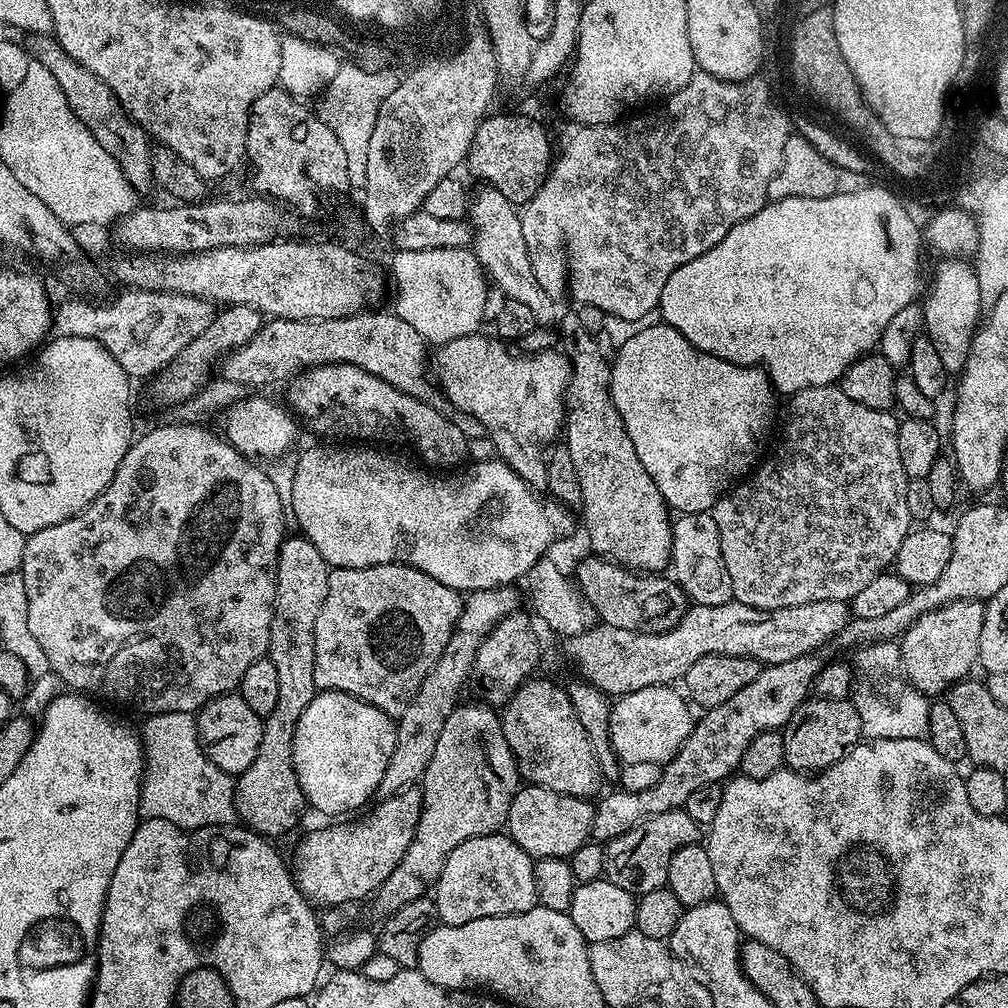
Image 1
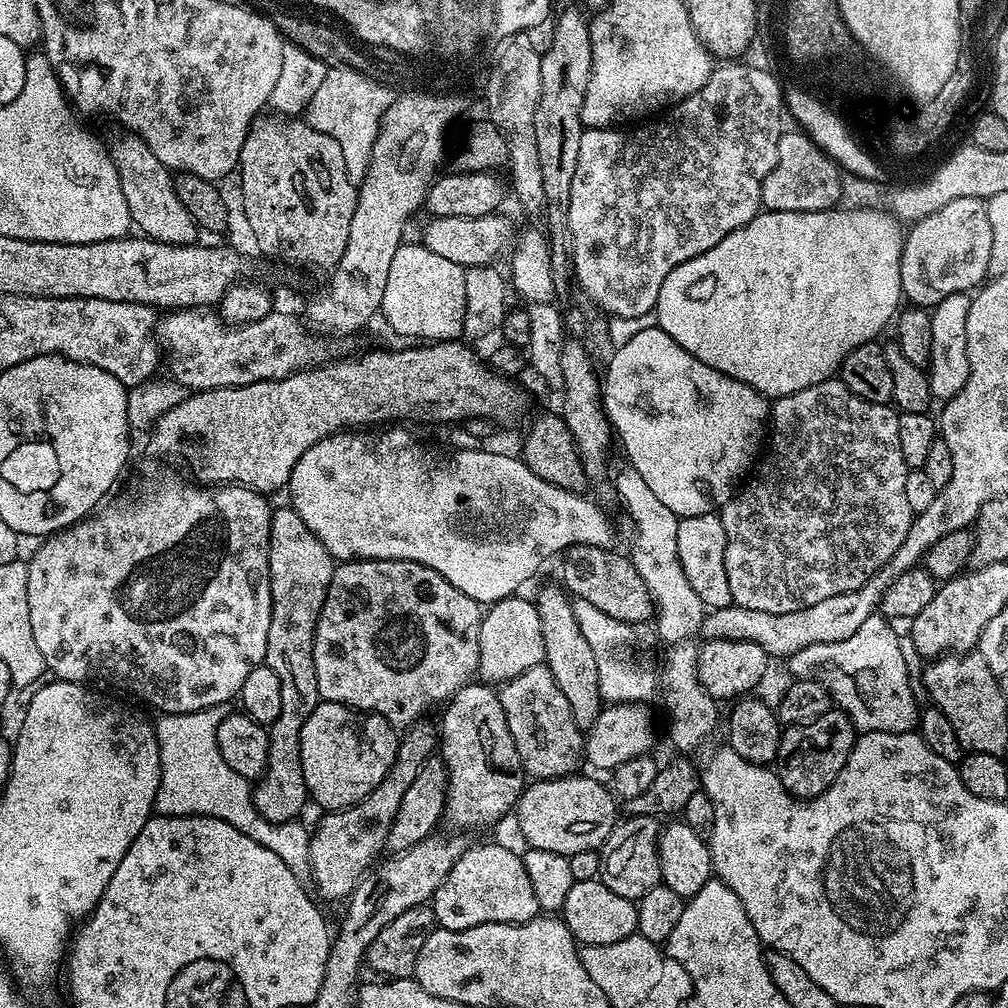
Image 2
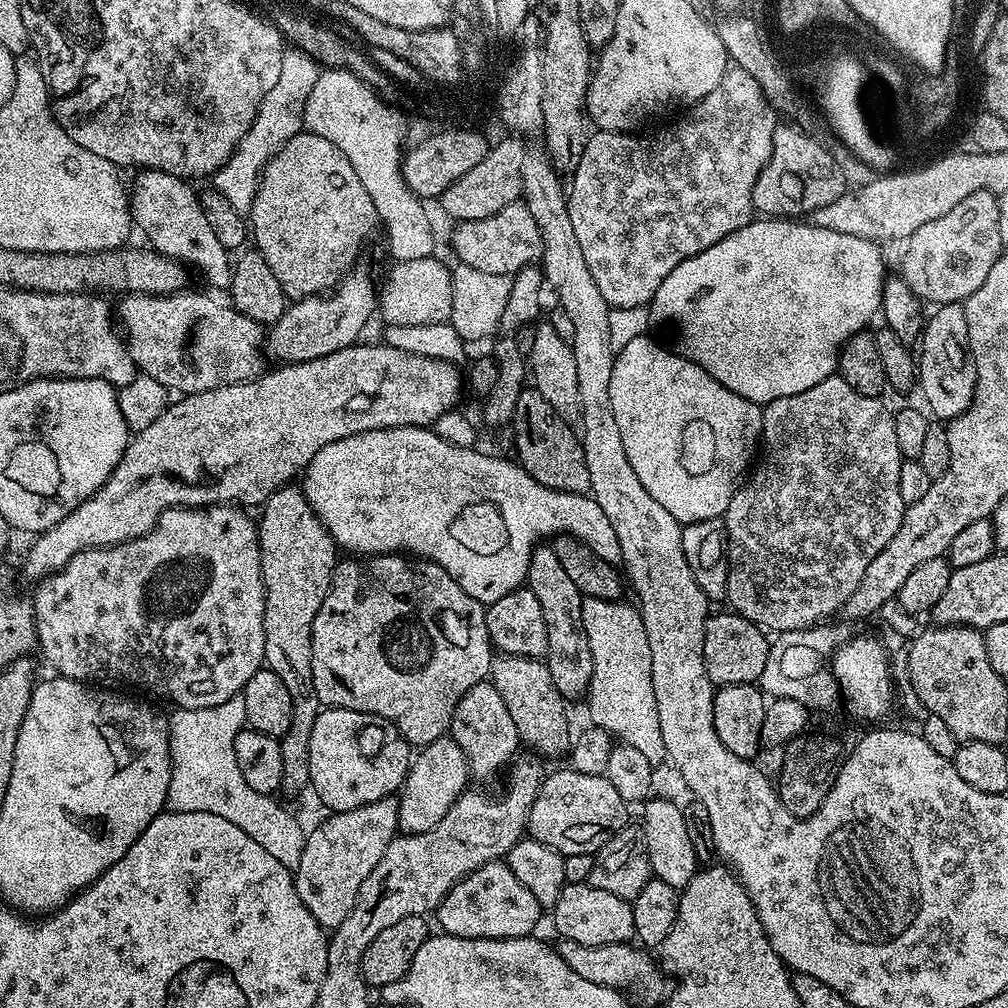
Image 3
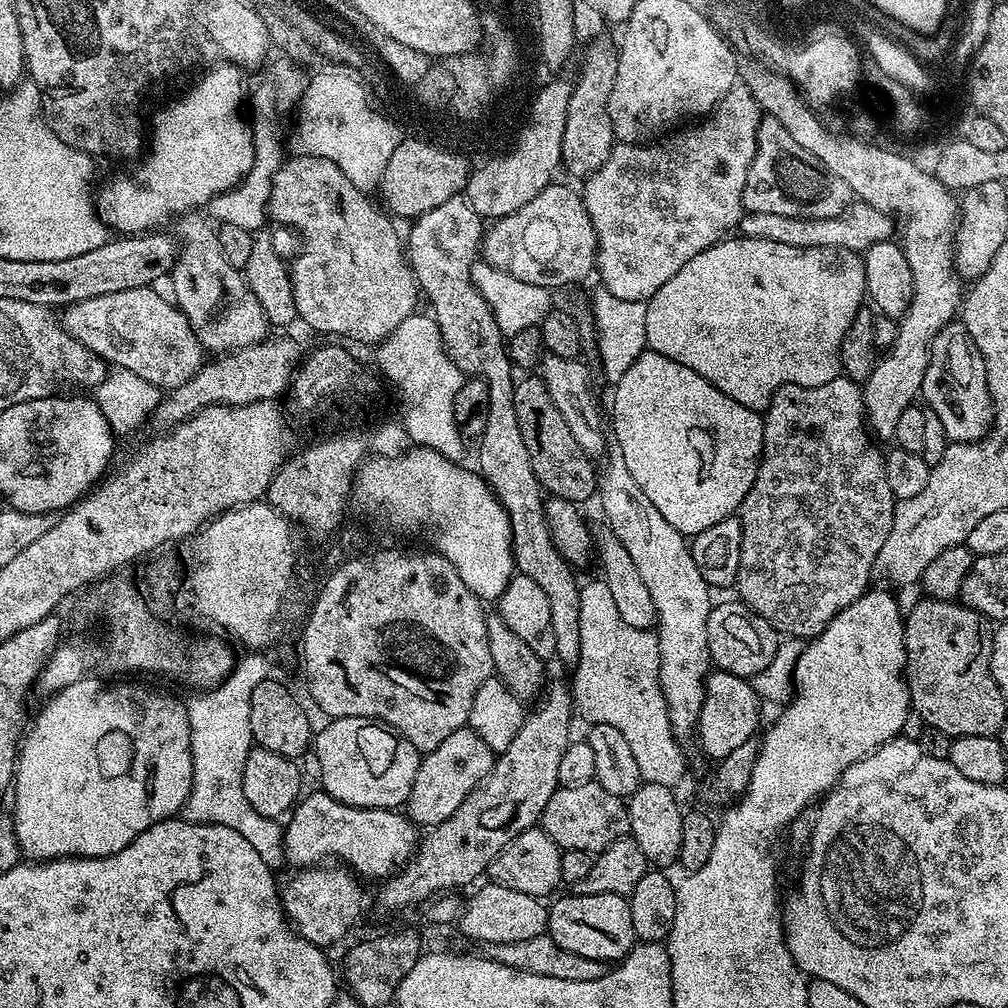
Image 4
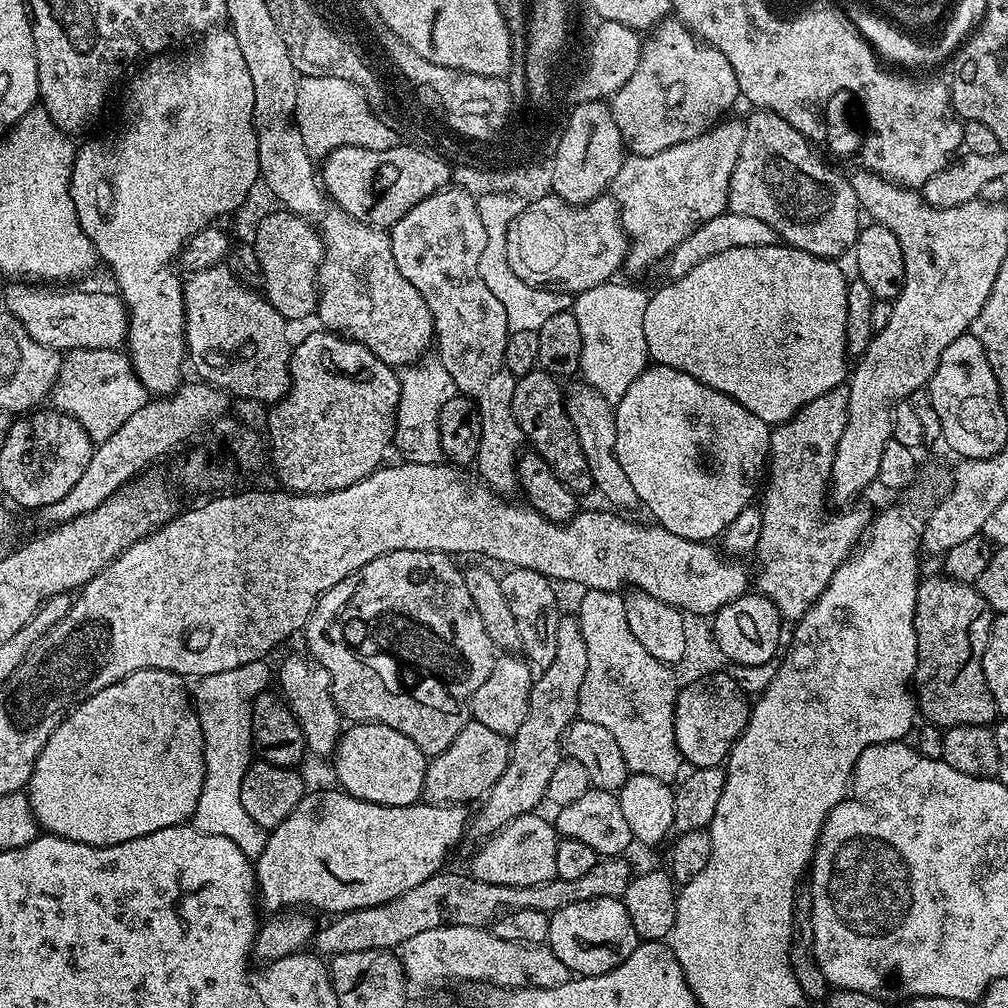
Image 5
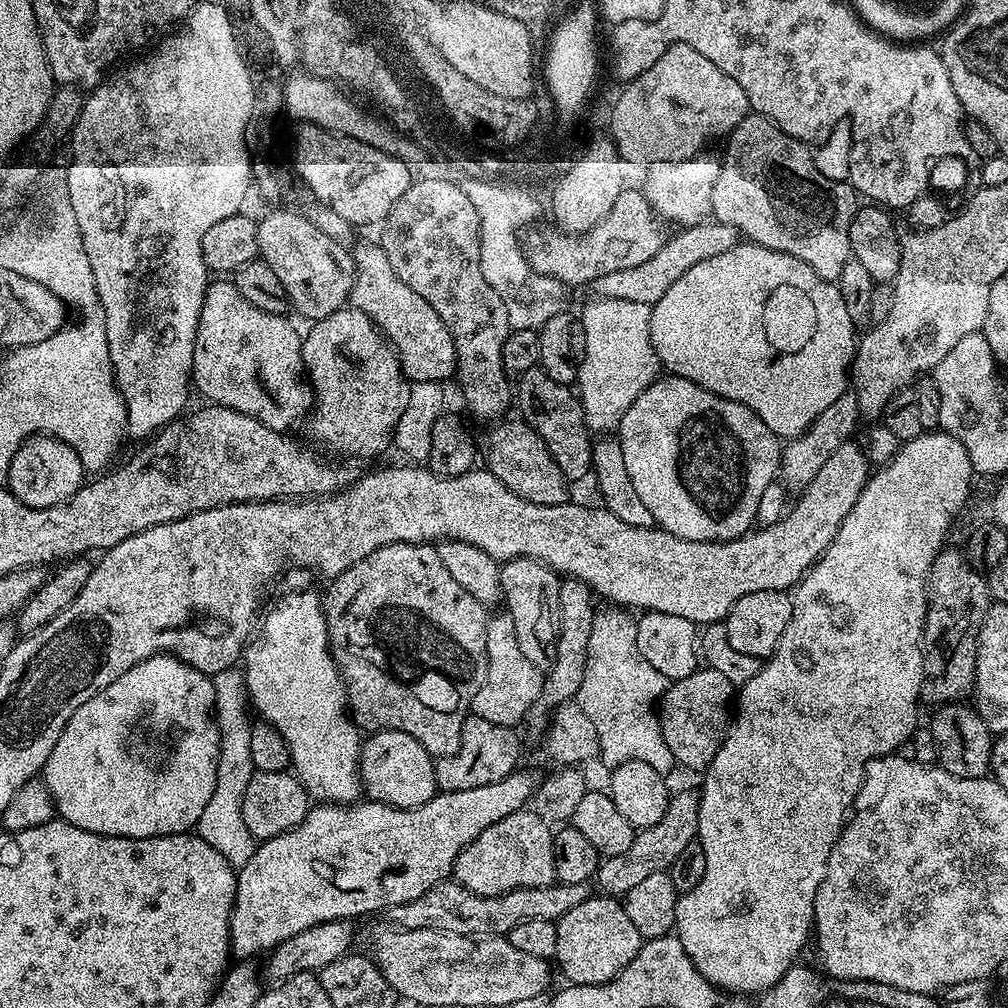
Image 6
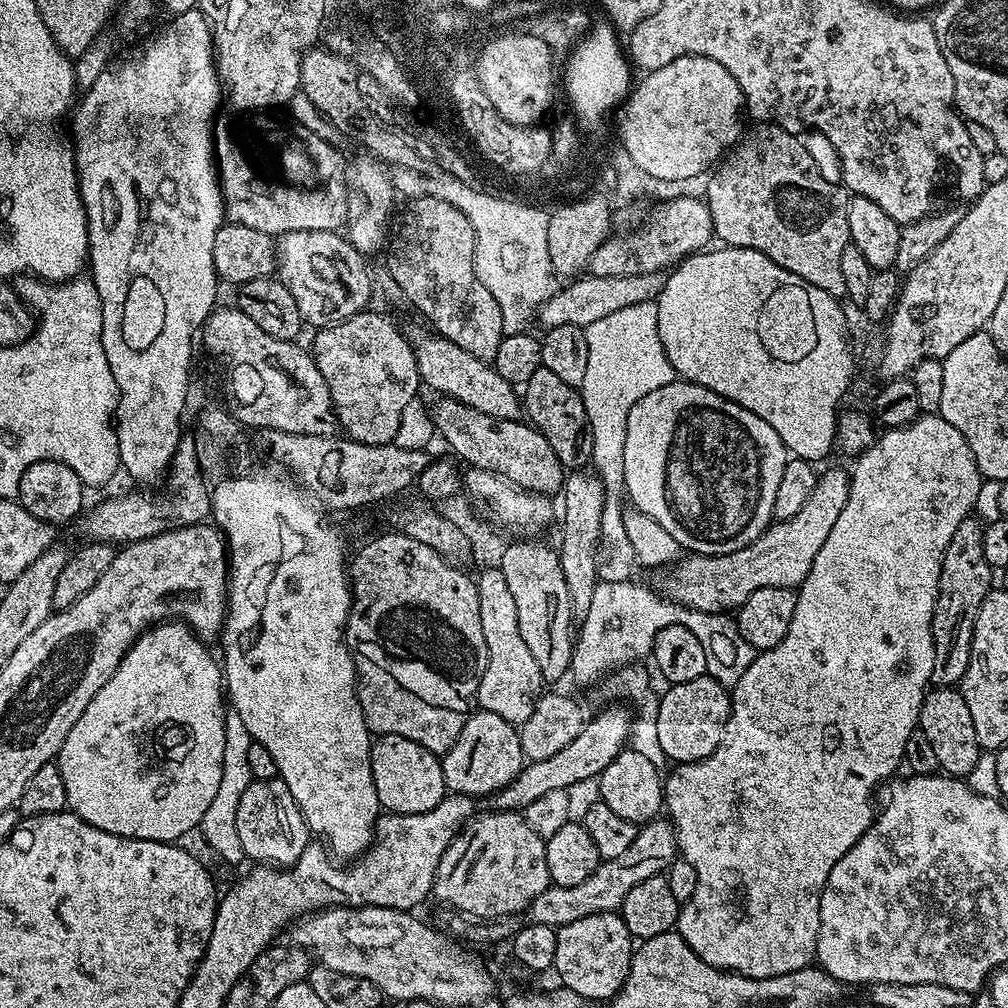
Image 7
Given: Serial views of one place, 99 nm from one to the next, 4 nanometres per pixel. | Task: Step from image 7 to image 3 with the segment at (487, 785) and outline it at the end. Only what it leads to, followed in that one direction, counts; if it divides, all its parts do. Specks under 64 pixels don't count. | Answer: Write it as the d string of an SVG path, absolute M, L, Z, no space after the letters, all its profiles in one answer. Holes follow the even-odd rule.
M445 734L433 744L425 744L419 749L420 757L411 761L408 777L404 779L402 791L399 793L400 826L404 834L422 834L426 830L434 830L442 818L454 806L454 802L469 787L468 756L462 754L462 746Z

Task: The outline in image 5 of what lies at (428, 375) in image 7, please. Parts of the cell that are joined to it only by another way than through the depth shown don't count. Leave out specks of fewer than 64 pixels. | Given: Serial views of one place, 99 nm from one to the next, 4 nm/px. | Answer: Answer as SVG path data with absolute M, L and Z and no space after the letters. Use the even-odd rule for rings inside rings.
M337 206L327 209L318 224L324 241L324 257L320 263L318 277L318 299L315 315L325 329L350 340L357 340L366 350L373 352L382 362L393 366L407 366L417 358L423 357L427 348L434 344L432 315L418 290L402 278L398 266L394 262L391 235L383 228L375 228L366 222L360 222Z

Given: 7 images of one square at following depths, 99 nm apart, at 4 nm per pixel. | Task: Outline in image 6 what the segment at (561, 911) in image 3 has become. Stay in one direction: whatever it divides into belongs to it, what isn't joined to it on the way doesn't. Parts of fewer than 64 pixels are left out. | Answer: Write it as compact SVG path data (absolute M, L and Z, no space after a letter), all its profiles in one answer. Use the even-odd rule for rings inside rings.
M593 894L586 902L578 902L562 918L555 921L558 934L558 946L554 957L554 964L560 967L560 972L565 976L568 984L605 984L616 977L619 972L630 963L640 952L642 937L638 929L630 923L630 917L626 915L623 903L619 899L607 894Z

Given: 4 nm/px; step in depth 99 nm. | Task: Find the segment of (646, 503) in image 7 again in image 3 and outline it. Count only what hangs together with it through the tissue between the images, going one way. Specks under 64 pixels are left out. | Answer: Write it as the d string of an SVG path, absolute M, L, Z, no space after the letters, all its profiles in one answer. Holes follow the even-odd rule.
M648 334L639 336L634 338L634 342L628 342L626 346L620 348L616 352L614 370L610 370L610 410L614 410L614 422L618 426L618 434L622 434L622 446L626 450L626 458L630 462L630 467L634 469L634 474L638 474L638 482L642 482L646 494L650 494L650 498L654 498L654 502L658 502L662 510L674 514L674 518L680 521L681 525L693 524L699 520L719 520L723 517L737 489L740 488L757 455L758 445L763 437L764 409L761 405L742 398L742 394L734 394L734 390L726 390L726 386L722 386L722 382L706 374L702 366L686 359L685 356L679 356L671 347L663 348L658 341L651 340L650 337L651 335Z

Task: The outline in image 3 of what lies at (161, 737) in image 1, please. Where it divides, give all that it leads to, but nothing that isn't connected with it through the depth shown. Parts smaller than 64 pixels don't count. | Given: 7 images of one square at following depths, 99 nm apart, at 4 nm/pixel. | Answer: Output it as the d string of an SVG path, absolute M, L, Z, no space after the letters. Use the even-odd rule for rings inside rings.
M243 695L230 698L218 706L177 707L174 712L173 716L167 717L172 759L167 807L173 812L218 814L218 818L226 818L226 822L234 822L238 830L250 834L250 838L254 838L254 842L258 842L262 850L267 850L271 856L278 858L282 866L295 870L298 862L302 862L306 828L296 821L294 813L284 812L283 806L276 801L276 798L258 794L258 790L254 790L246 783L246 778L242 778L242 770L238 770L238 757L234 754L234 738L246 727L246 702Z

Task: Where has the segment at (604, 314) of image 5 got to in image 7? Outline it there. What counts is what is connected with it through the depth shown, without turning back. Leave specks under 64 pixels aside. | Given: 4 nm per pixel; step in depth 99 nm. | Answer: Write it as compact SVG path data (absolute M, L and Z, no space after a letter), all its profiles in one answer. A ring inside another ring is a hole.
M655 300L638 302L636 306L622 306L622 310L614 310L614 314L606 314L606 318L598 318L590 327L584 329L587 349L586 376L578 391L586 406L586 418L590 422L592 435L592 463L594 474L604 484L604 501L602 502L602 522L600 523L600 545L596 562L596 574L601 581L631 581L638 571L634 546L630 546L630 537L626 535L626 526L622 522L622 514L626 507L624 490L624 447L626 446L626 422L630 418L630 410L634 410L634 402L646 398L646 394L659 390L661 386L670 386L678 377L674 366L670 366L670 358L666 358L666 350L662 350L662 338L658 338L658 306Z

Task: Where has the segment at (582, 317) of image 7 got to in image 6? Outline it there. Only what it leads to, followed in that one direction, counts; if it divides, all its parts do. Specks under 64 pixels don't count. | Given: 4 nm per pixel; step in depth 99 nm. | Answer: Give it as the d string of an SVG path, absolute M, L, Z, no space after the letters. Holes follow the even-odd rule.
M712 218L703 224L689 224L681 227L680 232L671 235L667 242L647 262L638 266L629 266L627 270L614 270L614 274L602 274L590 288L599 299L622 298L622 302L642 302L654 305L690 266L698 266L698 262L706 262L706 258L714 258L717 254L726 254L738 243L738 233L734 226L722 224L719 220Z

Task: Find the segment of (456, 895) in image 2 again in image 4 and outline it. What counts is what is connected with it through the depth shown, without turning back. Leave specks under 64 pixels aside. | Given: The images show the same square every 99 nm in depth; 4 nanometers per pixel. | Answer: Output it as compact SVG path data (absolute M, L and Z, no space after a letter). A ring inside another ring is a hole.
M484 883L479 885L481 888L469 900L463 901L458 921L458 929L460 928L462 935L491 946L526 942L547 933L548 908L541 897L522 894L522 890L512 890L510 886L502 884Z

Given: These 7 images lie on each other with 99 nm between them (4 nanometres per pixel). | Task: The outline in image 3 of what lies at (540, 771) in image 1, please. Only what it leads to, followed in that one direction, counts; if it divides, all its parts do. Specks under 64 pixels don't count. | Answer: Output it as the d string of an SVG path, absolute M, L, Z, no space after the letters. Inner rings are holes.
M497 655L492 661L490 682L502 694L502 702L506 702L506 710L510 710L510 718L514 722L514 730L518 730L518 738L526 749L533 748L535 755L560 756L569 751L568 712L566 701L558 694L558 686L554 686L554 678L550 678L550 670L543 659L534 656Z

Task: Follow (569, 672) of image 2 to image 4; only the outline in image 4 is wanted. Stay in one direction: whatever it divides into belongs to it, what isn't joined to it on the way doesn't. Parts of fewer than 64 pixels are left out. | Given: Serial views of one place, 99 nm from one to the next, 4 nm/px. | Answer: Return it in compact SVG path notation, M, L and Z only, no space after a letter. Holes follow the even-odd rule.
M467 195L452 196L450 202L442 202L442 206L434 206L426 214L415 217L411 221L406 237L406 259L408 266L416 277L419 291L428 299L431 315L440 331L440 341L444 343L444 353L458 366L465 377L476 377L486 382L489 387L489 408L486 414L485 428L478 437L480 443L480 465L478 471L484 481L492 488L492 493L500 499L500 505L508 511L512 527L512 558L514 568L519 575L534 578L538 586L550 601L550 623L554 625L554 642L556 643L557 661L568 666L575 666L580 661L582 650L582 630L578 630L578 602L580 601L581 581L576 580L577 573L572 565L565 562L562 554L554 546L550 538L550 526L544 513L545 493L534 474L534 466L530 466L530 454L526 451L526 442L522 442L522 430L518 430L518 414L514 414L514 365L508 358L505 333L501 332L486 298L478 294L474 282L470 278L470 270L477 263L482 252L482 241L486 231L485 221L470 206Z

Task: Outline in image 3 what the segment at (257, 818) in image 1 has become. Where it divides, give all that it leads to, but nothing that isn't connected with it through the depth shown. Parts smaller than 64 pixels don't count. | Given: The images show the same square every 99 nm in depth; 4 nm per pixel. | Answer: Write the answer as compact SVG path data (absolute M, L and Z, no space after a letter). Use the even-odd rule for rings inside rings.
M296 486L279 488L262 505L264 513L258 516L258 539L260 541L260 565L264 579L264 664L290 690L292 717L290 726L279 737L282 752L282 782L280 792L283 795L296 796L303 788L309 787L310 774L310 730L314 730L314 718L322 705L314 690L312 677L312 623L322 606L332 584L332 572L338 563L338 545L326 530L326 526L314 514L310 502L303 491Z

